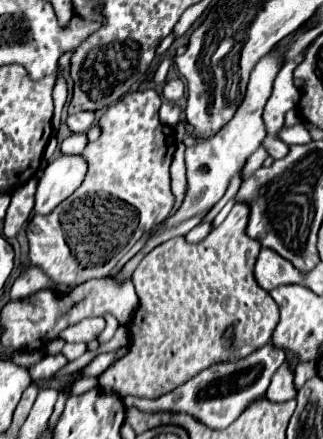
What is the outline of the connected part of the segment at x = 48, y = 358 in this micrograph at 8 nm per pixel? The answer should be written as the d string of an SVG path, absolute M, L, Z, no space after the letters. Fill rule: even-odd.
M44 355L36 365L32 365L28 371L30 371L30 377L34 381L38 379L48 379L52 375L56 375L64 365L68 363L68 359L64 355Z

